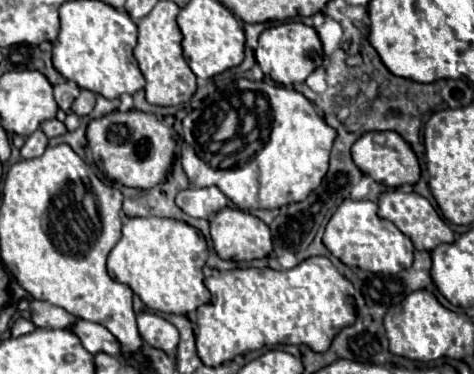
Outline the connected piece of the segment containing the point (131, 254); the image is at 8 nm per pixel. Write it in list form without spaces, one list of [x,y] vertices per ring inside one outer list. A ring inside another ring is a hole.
[[[125,218],[123,236],[117,246],[109,252],[107,270],[111,278],[127,284],[147,308],[167,314],[189,314],[209,302],[209,290],[203,284],[203,266],[207,260],[205,238],[187,222],[173,218]]]

